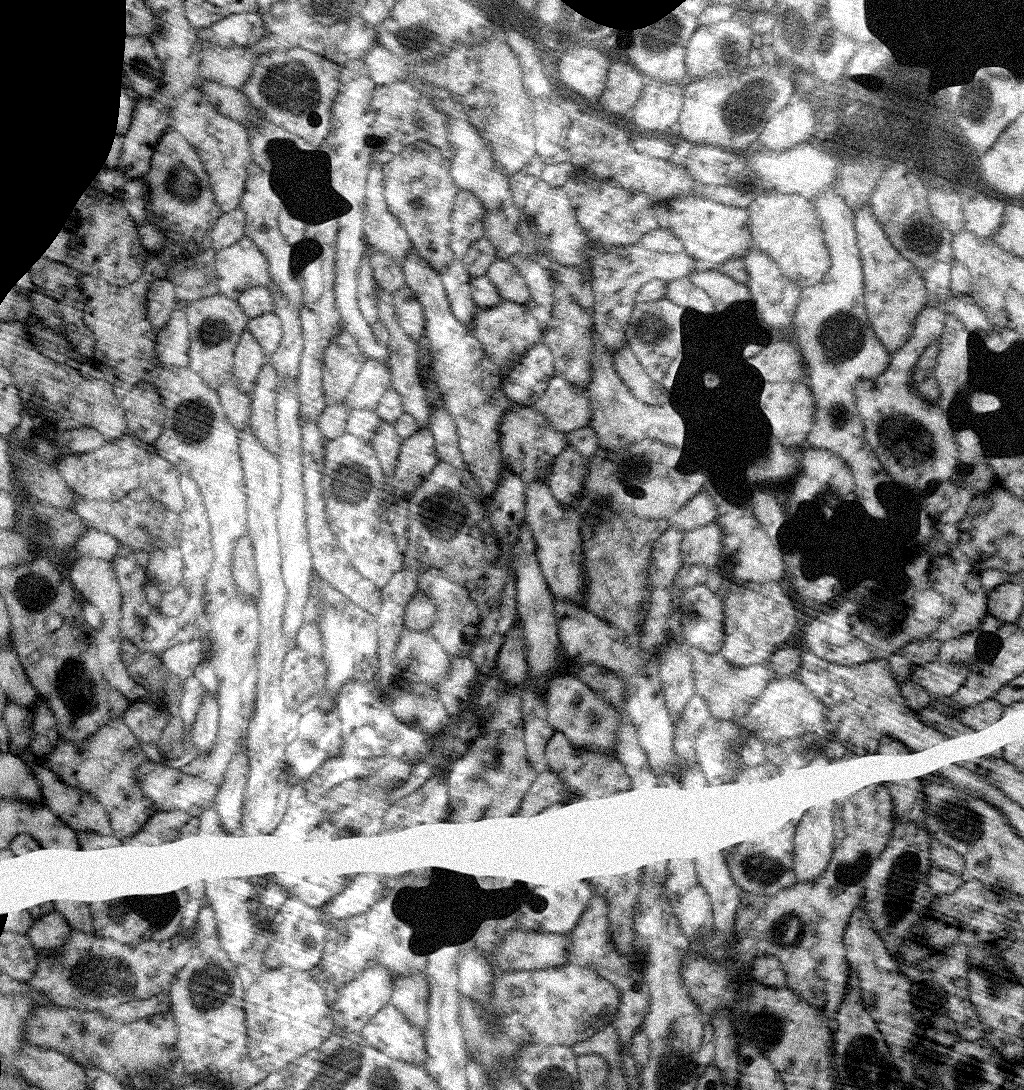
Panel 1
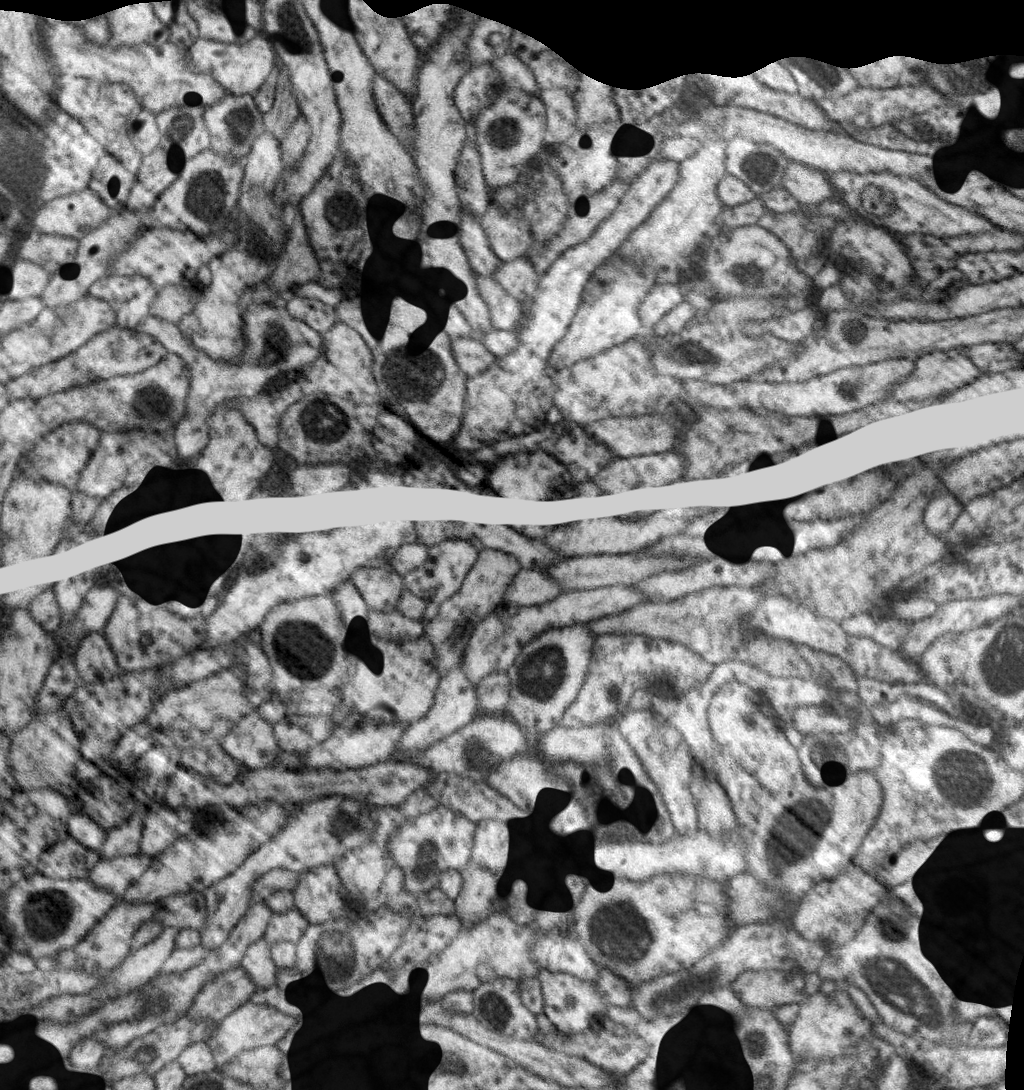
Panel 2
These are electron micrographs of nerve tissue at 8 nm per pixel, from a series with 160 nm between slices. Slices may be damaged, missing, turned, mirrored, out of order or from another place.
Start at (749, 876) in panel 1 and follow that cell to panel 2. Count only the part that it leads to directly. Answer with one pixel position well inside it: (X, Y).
(635, 477)

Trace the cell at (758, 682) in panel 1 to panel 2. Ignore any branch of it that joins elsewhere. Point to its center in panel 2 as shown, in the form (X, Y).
(485, 586)

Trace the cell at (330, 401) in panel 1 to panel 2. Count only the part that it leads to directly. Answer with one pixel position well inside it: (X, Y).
(219, 998)

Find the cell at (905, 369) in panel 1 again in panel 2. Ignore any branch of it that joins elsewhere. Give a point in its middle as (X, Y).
(277, 341)

